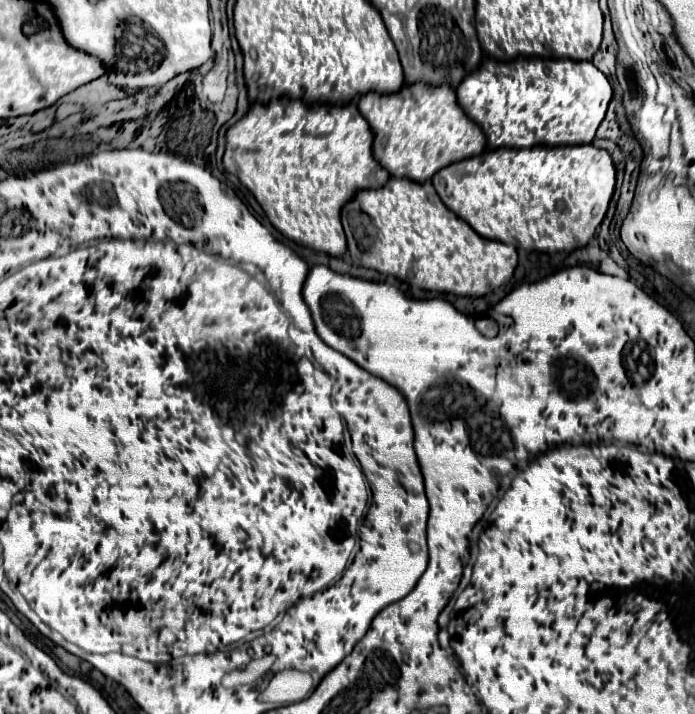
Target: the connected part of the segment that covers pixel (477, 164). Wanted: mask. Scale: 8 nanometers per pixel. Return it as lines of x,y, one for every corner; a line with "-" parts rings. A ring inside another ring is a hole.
536,145
530,149
486,149
480,155
462,159
440,169
432,177
440,199
448,209
460,215
474,231
486,239
504,241
526,251
572,251
584,247
602,223
614,193
616,167
606,149
588,145

